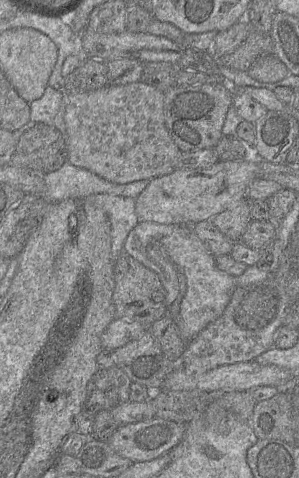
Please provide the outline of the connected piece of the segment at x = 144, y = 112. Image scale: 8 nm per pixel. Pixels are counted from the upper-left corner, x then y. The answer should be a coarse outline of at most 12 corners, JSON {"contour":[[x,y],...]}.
{"contour":[[142,81],[65,94],[68,162],[115,184],[182,152]]}

